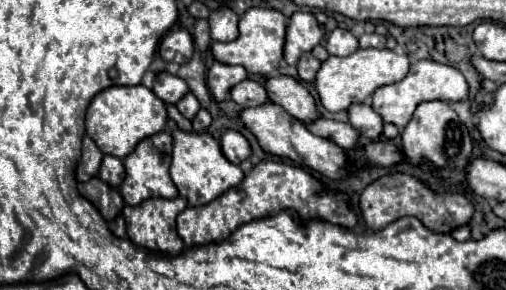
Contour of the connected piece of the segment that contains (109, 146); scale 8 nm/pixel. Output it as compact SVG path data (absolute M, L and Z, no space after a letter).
M143 84L137 86L111 86L101 90L87 108L85 128L87 134L97 142L103 154L125 158L139 140L153 136L165 128L167 110L165 104Z

